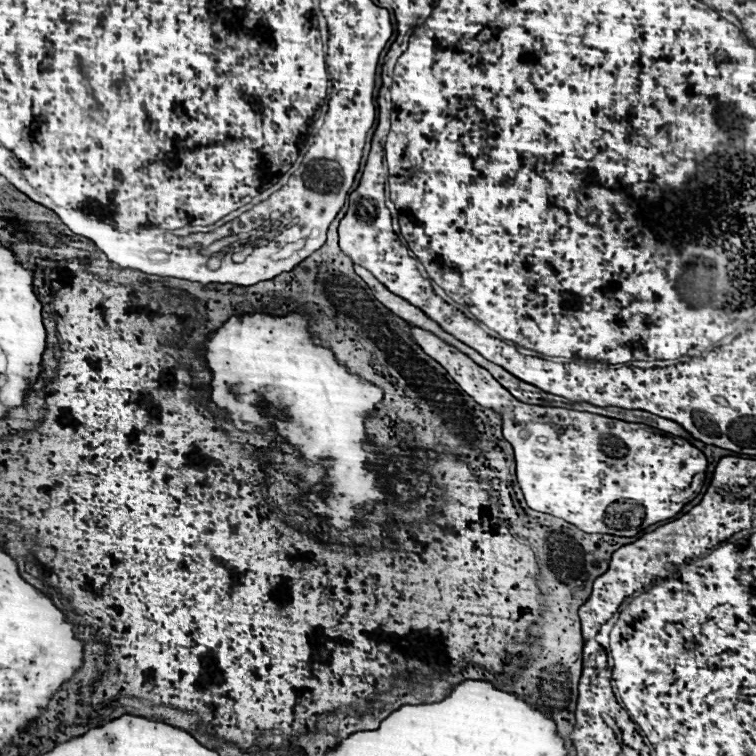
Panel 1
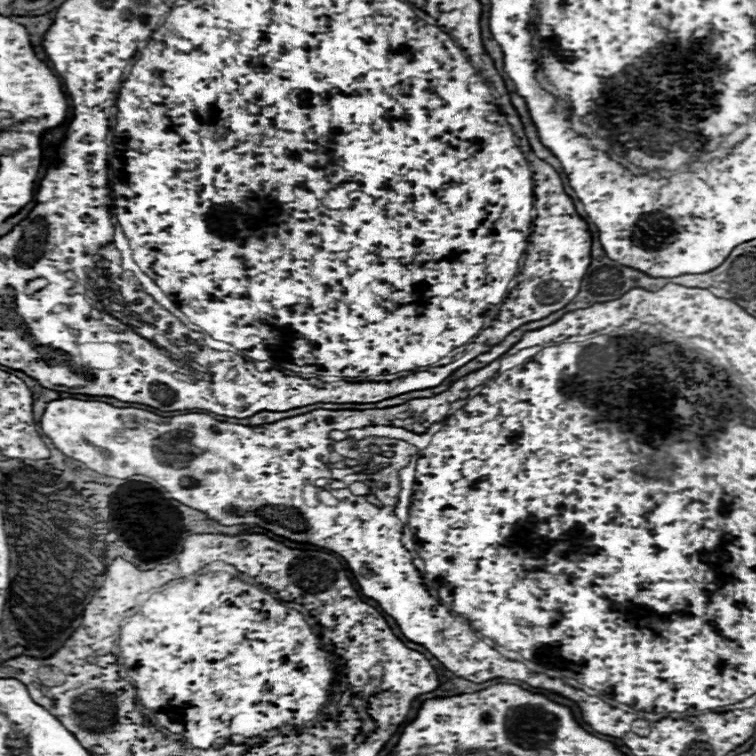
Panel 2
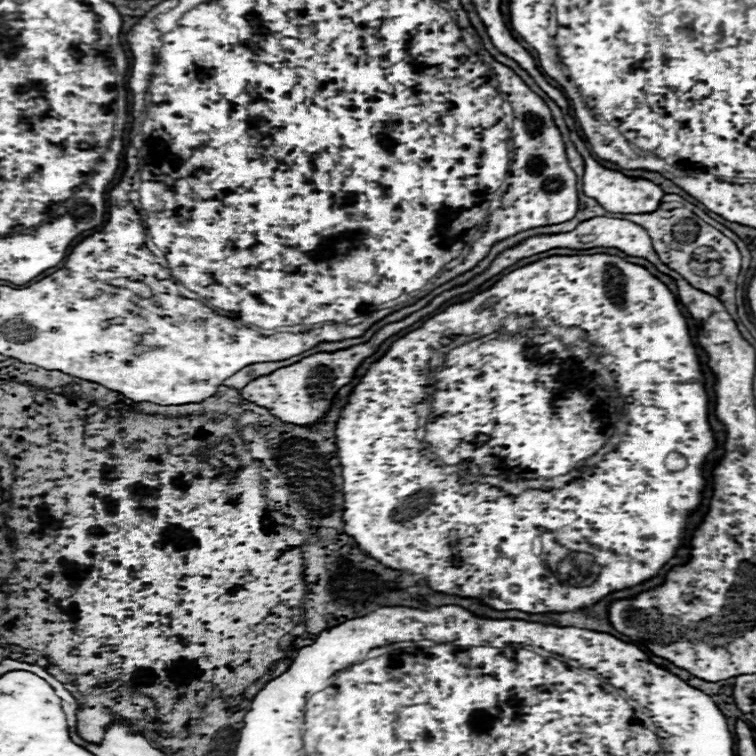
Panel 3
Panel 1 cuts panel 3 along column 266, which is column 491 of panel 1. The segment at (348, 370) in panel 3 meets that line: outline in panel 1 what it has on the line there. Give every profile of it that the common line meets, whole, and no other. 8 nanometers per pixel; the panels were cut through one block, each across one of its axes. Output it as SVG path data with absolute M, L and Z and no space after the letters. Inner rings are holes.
M410 324L410 330L416 344L430 358L440 362L468 396L472 396L480 406L492 408L502 416L504 438L514 448L518 484L528 506L536 512L562 518L588 534L634 537L640 530L676 516L682 510L682 504L674 504L670 496L686 490L692 478L708 466L706 456L690 442L646 424L622 422L558 406L524 404L516 400L498 380L494 380L488 370L478 366L458 348L414 324ZM634 506L638 506L640 527L637 528L634 522L630 522L634 520L630 518L630 510L634 514Z

